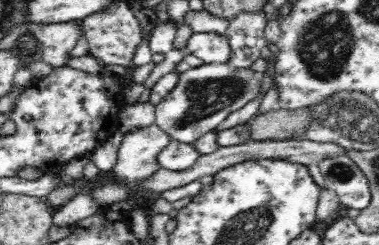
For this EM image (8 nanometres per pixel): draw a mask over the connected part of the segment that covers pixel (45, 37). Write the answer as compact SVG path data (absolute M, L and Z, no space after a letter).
M75 21L50 25L28 23L26 28L26 31L34 34L34 38L40 42L38 55L41 56L44 63L55 69L66 66L82 33Z

